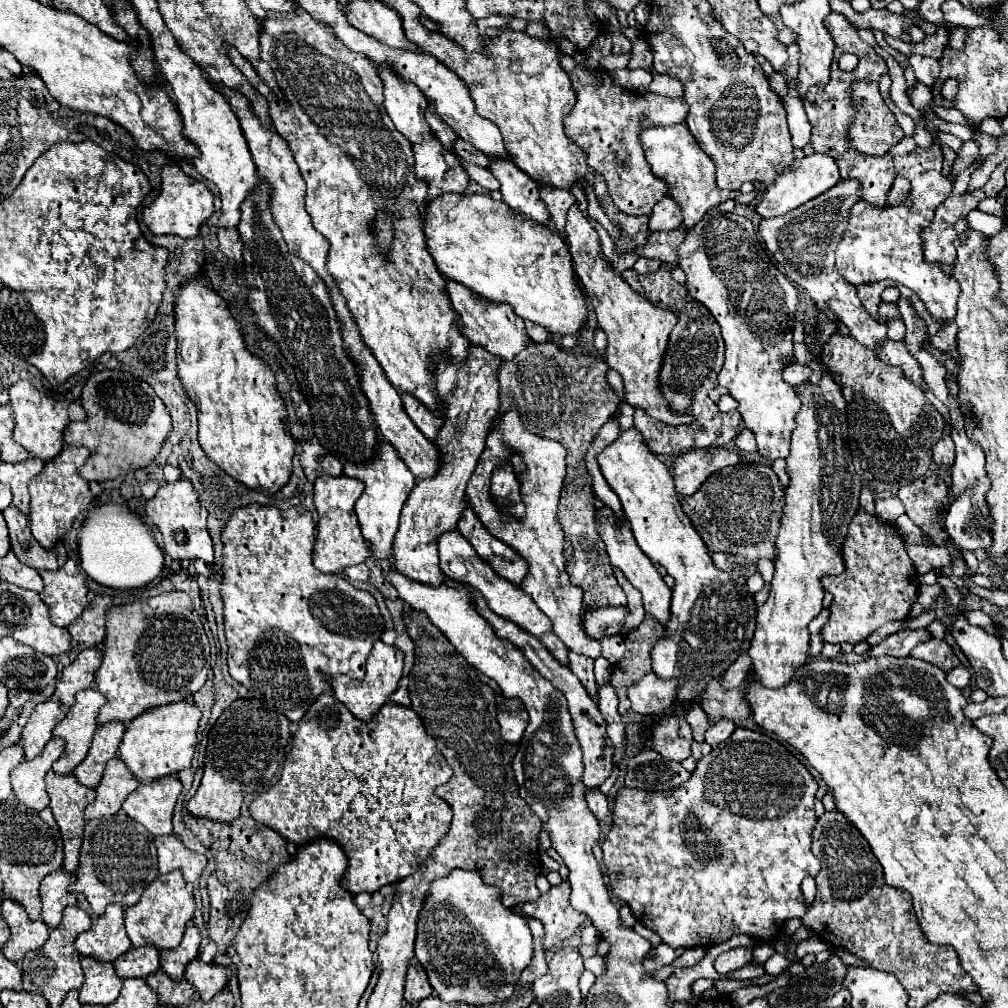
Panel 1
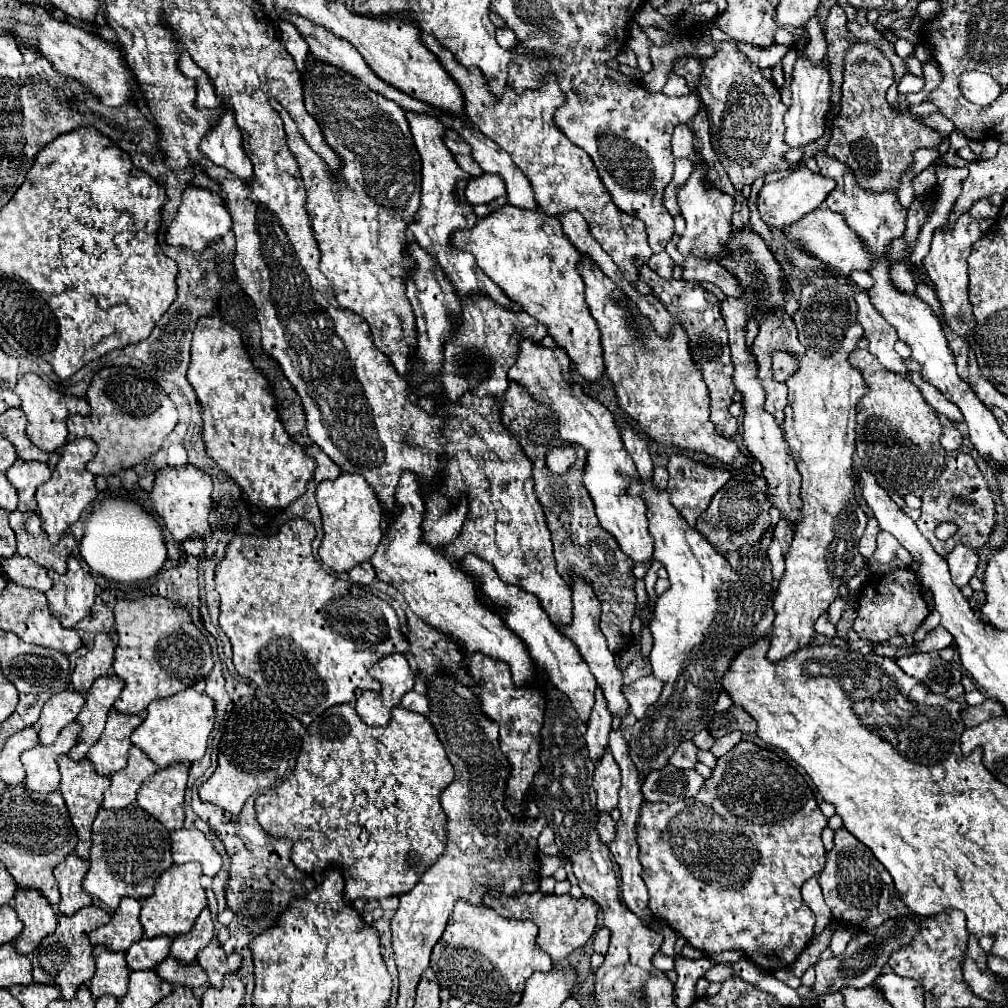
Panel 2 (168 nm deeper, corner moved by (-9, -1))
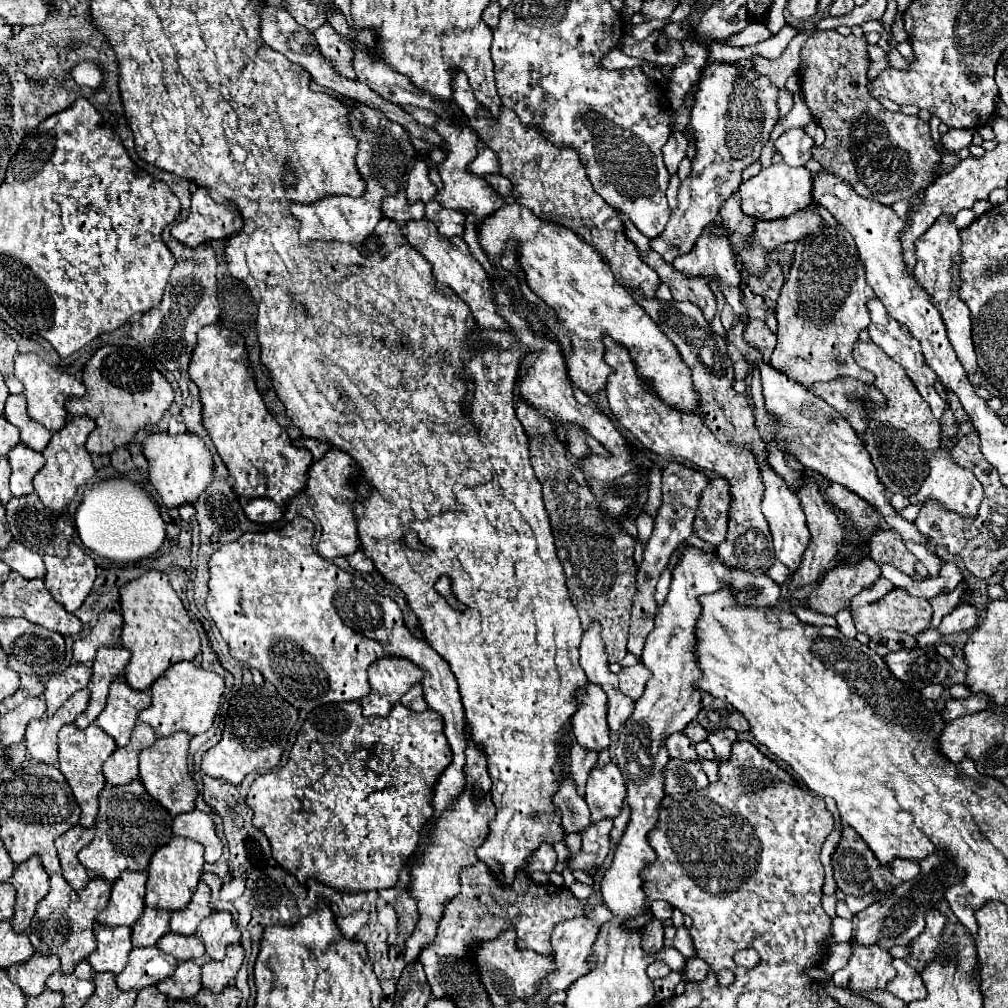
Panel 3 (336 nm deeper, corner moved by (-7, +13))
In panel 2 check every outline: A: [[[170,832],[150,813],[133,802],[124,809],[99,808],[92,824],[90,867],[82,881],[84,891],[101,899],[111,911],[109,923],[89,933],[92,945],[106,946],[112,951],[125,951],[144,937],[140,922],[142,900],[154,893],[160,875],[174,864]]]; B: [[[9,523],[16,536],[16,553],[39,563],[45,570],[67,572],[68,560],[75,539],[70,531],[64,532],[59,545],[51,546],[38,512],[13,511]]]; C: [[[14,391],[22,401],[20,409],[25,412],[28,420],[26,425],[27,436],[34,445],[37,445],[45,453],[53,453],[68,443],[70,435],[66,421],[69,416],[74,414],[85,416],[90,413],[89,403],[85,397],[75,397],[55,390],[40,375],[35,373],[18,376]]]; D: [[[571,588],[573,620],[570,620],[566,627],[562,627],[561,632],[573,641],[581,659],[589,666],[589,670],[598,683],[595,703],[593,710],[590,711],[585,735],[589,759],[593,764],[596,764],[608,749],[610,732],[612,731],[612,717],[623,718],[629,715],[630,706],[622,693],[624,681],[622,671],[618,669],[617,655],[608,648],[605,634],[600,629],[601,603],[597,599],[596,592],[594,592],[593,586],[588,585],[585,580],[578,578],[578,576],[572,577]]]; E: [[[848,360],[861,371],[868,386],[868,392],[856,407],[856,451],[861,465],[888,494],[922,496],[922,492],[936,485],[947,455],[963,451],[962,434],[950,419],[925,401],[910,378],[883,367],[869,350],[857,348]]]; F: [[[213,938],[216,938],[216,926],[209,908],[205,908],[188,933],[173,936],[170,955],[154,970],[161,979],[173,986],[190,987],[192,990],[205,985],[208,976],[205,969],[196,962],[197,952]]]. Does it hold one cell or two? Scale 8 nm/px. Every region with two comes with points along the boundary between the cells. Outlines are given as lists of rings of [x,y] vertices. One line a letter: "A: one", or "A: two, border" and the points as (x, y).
A: two, border (141, 900), (125, 896), (111, 911)
B: one
C: one
D: two, border (598, 688), (603, 695), (607, 710), (612, 716)
E: two, border (936, 412), (935, 414), (942, 429), (938, 440), (947, 454)
F: two, border (170, 954), (179, 961), (195, 962)

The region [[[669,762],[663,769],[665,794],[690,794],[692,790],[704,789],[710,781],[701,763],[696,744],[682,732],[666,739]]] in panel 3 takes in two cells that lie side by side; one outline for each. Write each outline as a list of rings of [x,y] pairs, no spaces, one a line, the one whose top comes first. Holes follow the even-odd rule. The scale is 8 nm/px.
[[[677,732],[667,737],[666,749],[670,758],[677,758],[683,761],[697,761],[700,759],[696,744],[682,732]]]
[[[669,758],[663,769],[665,794],[690,794],[692,790],[704,789],[710,781],[699,761],[683,761]]]

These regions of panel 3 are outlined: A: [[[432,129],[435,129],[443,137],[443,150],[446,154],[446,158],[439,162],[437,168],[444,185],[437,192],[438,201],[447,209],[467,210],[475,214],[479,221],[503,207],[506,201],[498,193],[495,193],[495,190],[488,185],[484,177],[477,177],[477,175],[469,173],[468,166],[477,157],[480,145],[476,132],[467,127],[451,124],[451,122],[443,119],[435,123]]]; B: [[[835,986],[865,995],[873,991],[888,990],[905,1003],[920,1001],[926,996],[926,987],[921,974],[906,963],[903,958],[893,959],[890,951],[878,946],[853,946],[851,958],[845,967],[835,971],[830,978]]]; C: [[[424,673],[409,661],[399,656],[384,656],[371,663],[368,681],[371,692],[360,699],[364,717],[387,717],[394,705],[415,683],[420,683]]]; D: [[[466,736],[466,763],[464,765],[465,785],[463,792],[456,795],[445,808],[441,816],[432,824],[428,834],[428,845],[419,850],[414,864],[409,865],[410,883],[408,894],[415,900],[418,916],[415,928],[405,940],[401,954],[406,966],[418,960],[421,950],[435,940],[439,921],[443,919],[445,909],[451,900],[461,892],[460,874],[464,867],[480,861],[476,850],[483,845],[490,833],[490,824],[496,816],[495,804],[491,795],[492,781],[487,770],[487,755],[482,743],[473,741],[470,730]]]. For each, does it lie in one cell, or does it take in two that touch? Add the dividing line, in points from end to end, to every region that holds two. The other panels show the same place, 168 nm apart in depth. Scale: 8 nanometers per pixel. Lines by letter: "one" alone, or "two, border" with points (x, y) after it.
A: one
B: two, border (894, 959), (891, 963), (895, 973), (894, 977), (886, 984), (887, 989)
C: one
D: one

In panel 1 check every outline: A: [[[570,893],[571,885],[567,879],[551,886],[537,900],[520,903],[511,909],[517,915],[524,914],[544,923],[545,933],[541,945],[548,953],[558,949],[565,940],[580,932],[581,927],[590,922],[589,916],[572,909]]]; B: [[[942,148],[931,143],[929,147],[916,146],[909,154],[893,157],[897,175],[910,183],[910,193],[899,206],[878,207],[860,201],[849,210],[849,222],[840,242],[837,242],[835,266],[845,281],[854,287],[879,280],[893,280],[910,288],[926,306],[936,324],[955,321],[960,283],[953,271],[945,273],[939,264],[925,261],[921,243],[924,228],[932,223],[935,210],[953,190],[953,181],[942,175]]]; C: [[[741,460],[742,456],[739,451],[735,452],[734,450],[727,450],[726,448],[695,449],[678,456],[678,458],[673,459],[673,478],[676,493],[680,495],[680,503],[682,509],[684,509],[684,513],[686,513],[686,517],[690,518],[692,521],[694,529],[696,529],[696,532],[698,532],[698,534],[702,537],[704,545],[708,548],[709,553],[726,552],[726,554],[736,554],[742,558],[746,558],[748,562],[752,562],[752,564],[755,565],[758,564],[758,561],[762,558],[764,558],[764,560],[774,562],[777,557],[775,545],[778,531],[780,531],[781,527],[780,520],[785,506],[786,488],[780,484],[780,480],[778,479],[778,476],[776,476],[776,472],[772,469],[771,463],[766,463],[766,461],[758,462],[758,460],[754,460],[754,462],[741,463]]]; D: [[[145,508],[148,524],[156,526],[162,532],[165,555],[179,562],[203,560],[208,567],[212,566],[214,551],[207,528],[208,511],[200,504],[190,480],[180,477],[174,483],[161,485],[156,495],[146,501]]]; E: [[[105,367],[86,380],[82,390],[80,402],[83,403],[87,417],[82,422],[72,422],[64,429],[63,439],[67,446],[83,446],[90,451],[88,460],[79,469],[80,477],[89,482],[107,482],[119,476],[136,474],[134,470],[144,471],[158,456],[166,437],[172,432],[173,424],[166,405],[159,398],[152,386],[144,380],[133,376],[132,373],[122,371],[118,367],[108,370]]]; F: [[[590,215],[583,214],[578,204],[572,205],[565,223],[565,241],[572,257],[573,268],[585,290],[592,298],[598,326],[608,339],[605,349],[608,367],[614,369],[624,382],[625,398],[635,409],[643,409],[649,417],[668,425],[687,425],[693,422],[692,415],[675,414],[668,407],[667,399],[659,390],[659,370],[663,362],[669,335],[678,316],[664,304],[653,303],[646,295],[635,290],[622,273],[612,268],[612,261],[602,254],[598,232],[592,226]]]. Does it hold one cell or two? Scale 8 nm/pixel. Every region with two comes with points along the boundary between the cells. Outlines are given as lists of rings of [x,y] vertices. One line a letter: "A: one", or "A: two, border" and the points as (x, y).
A: one
B: one
C: two, border (740, 463), (726, 465), (716, 470), (694, 493), (680, 497)
D: one
E: one
F: one

